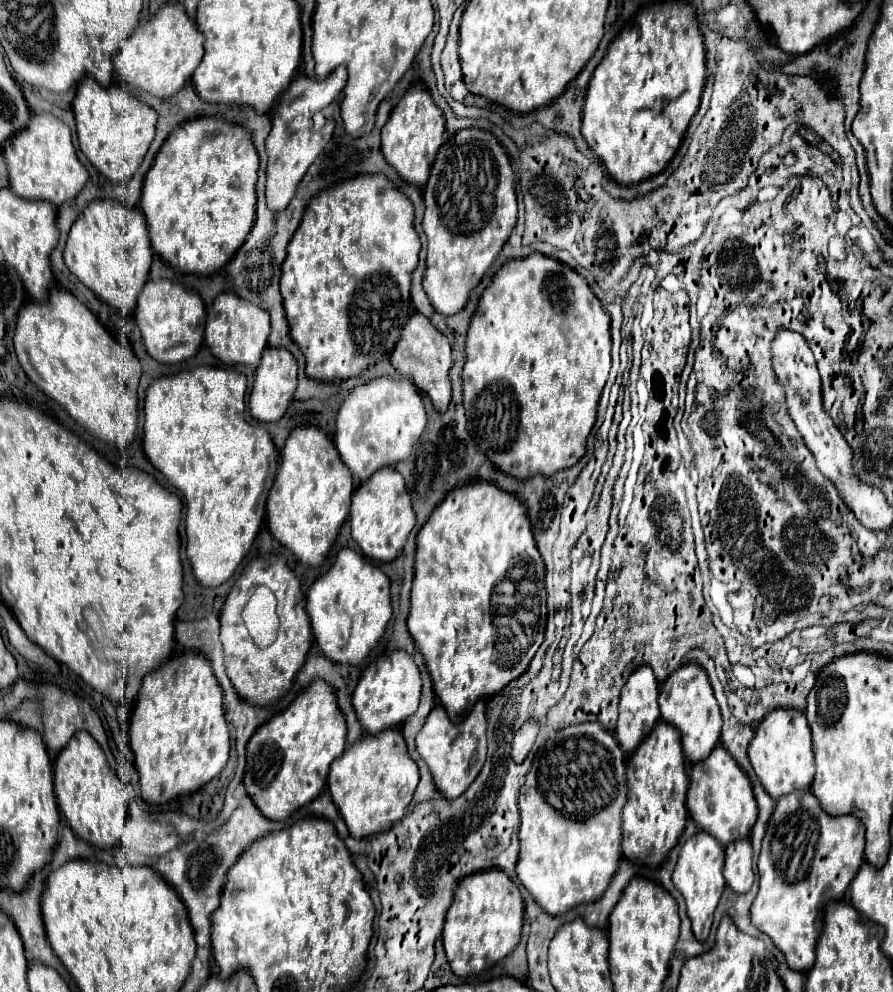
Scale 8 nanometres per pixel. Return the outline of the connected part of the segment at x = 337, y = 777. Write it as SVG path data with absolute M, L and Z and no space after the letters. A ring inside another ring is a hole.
M399 729L365 735L359 743L353 743L343 757L331 763L327 779L331 799L341 811L349 833L357 839L391 829L391 825L405 815L417 783L417 763L407 755L405 739Z

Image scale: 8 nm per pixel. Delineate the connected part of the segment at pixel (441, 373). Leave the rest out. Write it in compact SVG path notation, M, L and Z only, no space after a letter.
M419 313L411 315L411 319L407 321L407 327L403 327L403 335L401 335L395 351L391 353L391 363L401 377L409 379L411 383L415 383L417 389L425 391L431 397L433 407L437 411L443 413L447 409L447 405L451 403L451 379L449 379L449 369L453 365L451 347L449 347L445 335L439 333L429 323L429 319L423 319L423 315L419 315Z

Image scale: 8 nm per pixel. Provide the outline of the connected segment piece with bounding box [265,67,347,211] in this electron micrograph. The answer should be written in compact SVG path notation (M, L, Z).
M337 67L327 79L309 79L309 77L297 77L291 87L283 93L283 97L277 101L271 121L273 129L267 137L267 205L271 211L283 211L291 199L297 193L297 187L307 173L309 165L317 159L317 155L323 151L327 141L331 139L335 123L327 123L325 129L313 131L313 115L317 111L323 111L327 105L337 101L343 95L343 87L347 83L347 69Z

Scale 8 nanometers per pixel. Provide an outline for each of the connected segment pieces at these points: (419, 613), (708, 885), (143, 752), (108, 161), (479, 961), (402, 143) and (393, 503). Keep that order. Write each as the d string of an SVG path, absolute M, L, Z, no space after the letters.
M471 483L459 491L451 491L451 495L447 495L447 499L435 507L431 519L417 535L415 581L411 589L411 611L407 625L427 663L433 679L433 691L455 723L459 723L479 699L499 693L513 679L521 677L543 643L547 619L545 613L541 613L541 597L535 597L535 593L529 601L531 605L521 605L525 607L521 609L523 619L507 617L503 619L505 623L497 623L495 619L491 599L493 589L519 565L525 565L525 575L531 579L543 579L543 559L539 555L523 503L493 483Z
M701 831L701 833L693 835L681 847L679 861L677 861L677 867L673 871L673 883L685 897L687 915L691 919L693 933L699 941L705 941L709 937L709 931L713 925L713 913L715 913L715 907L717 907L717 903L723 895L723 889L725 889L723 861L725 861L725 849L715 839L711 839L711 835Z
M189 651L189 655L177 655L143 679L139 699L135 701L129 717L129 739L135 753L143 799L147 803L169 803L175 797L191 795L221 773L229 759L231 735L223 709L223 691L219 691L211 663L207 663L203 655L195 651Z
M83 79L73 101L73 115L83 155L103 177L111 179L113 183L127 183L139 169L155 137L155 111L143 101L131 97L121 85L99 87L99 83L93 79Z
M479 871L459 883L453 905L445 917L443 947L455 975L481 973L505 959L517 947L523 929L523 895L513 879L501 871Z
M413 85L397 103L389 121L381 129L381 149L387 163L395 167L395 171L403 181L423 187L429 179L429 171L431 165L435 163L435 155L443 145L443 133L445 133L443 111L435 105L431 93L425 87Z
M381 467L379 471L375 471L375 475L371 475L371 479L357 487L357 491L353 493L349 523L353 539L359 543L361 551L367 557L393 561L403 551L407 537L415 527L415 513L403 477L393 471L393 467Z

